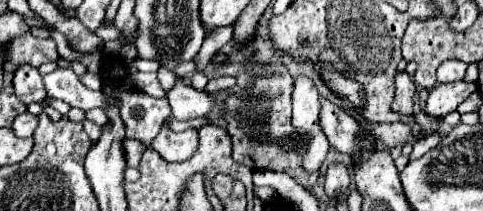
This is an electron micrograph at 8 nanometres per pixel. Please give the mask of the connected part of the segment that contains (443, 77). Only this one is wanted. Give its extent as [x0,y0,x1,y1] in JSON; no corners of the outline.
[438,60,466,82]

